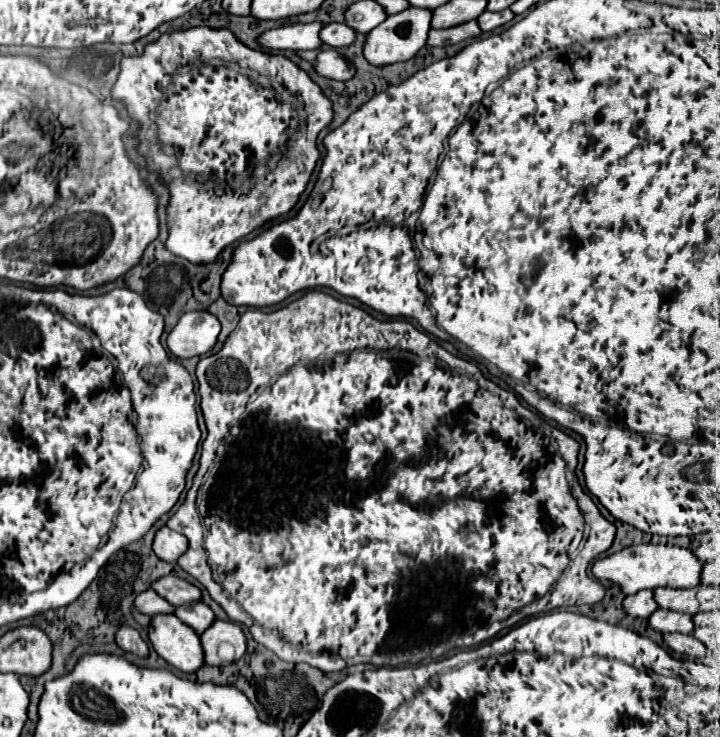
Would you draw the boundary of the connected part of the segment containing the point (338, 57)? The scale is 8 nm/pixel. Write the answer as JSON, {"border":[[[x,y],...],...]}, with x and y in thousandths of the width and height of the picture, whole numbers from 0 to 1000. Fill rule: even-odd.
{"border":[[[449,66],[440,75],[438,94],[443,102],[465,110],[482,110],[493,104],[493,91],[468,66]]]}

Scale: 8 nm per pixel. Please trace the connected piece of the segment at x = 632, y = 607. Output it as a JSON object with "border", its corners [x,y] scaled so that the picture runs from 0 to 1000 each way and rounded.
{"border":[[[893,799],[893,802],[888,802],[888,805],[876,807],[876,810],[868,810],[865,824],[871,826],[874,834],[899,840],[915,821],[913,821],[913,815],[907,810],[907,802],[904,799]]]}

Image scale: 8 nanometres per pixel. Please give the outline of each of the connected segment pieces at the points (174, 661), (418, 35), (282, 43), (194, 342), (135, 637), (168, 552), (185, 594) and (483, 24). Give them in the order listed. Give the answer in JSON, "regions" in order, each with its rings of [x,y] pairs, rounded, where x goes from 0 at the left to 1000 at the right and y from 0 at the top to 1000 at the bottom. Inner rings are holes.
{"regions":[[[[243,834],[213,837],[207,870],[221,891],[254,913],[271,913],[285,902],[276,862]]],[[[568,9],[557,18],[540,20],[526,37],[521,37],[510,47],[507,66],[504,66],[507,80],[513,80],[513,85],[518,88],[540,88],[540,85],[571,80],[593,58],[593,45],[599,39],[599,23],[601,23],[599,12],[582,12],[582,9]]],[[[407,31],[396,37],[376,39],[363,47],[363,61],[371,66],[404,66],[404,69],[424,69],[424,66],[443,66],[449,61],[443,42],[449,31]]],[[[290,422],[257,425],[232,457],[232,471],[240,484],[263,487],[290,479],[301,465],[307,441]]],[[[165,851],[165,856],[163,856],[163,875],[171,881],[171,883],[176,883],[176,886],[185,886],[185,889],[190,889],[190,891],[207,891],[207,875],[199,870],[199,864],[193,862],[193,856],[190,853],[185,853],[185,851]]],[[[226,715],[215,726],[213,748],[221,758],[226,758],[232,764],[243,764],[260,748],[260,731],[257,731],[257,726],[238,720],[235,715]]],[[[232,780],[232,783],[221,786],[218,791],[213,791],[213,799],[243,824],[279,815],[279,802],[271,794],[254,788],[243,780]]],[[[699,12],[699,15],[688,15],[688,18],[685,15],[674,15],[674,18],[665,20],[663,31],[665,31],[665,37],[671,42],[685,42],[685,39],[701,34],[710,26],[713,26],[713,15],[710,12]]]]}

